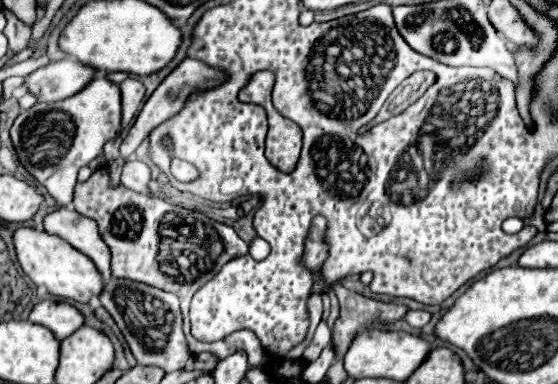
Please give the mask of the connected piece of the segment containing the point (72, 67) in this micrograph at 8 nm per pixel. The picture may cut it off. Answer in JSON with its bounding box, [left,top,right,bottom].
[26,58,94,102]

